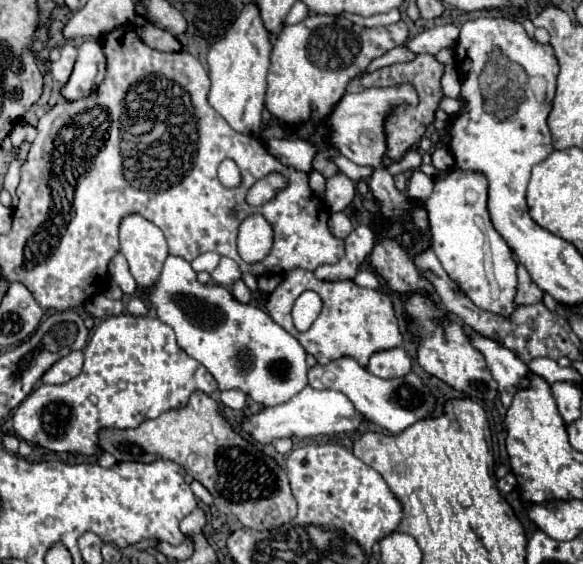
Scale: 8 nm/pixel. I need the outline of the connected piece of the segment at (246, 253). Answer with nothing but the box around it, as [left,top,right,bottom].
[238,214,272,262]

